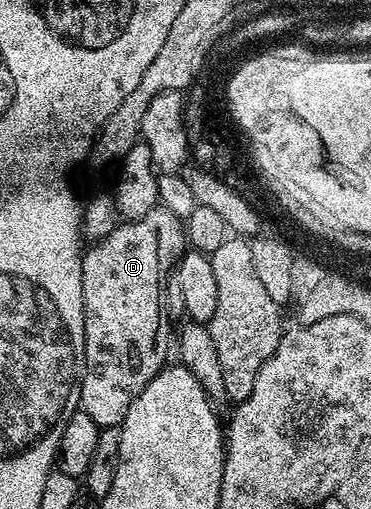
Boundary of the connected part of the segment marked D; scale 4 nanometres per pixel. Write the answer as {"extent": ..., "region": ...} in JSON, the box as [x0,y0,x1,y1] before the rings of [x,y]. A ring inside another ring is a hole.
{"extent":[81,205,184,429],"region":[[[155,205],[150,211],[144,213],[139,219],[131,219],[123,222],[115,227],[114,232],[107,239],[95,242],[93,245],[85,248],[82,256],[82,304],[84,305],[84,349],[81,354],[84,356],[84,370],[82,373],[82,402],[81,410],[88,413],[88,417],[92,417],[92,421],[96,421],[99,429],[103,427],[118,427],[122,420],[125,419],[127,413],[130,412],[130,406],[133,405],[134,399],[139,393],[152,382],[163,367],[167,366],[166,350],[172,347],[172,327],[166,323],[162,323],[162,299],[164,300],[164,280],[168,273],[166,270],[173,268],[178,260],[184,254],[184,223],[177,215],[173,215],[171,211],[164,206]]]}

